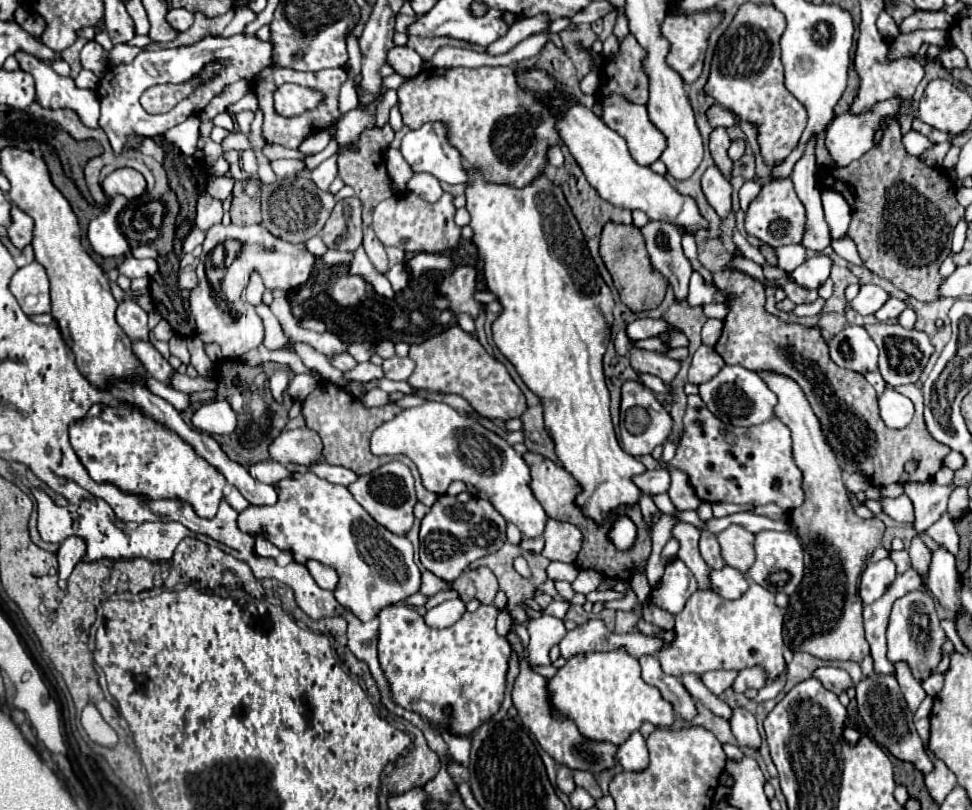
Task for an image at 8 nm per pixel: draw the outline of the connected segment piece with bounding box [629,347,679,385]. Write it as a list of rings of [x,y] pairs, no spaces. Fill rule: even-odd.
[[[631,347],[629,359],[635,371],[657,375],[663,379],[665,385],[671,385],[671,381],[675,379],[679,371],[679,361],[667,357],[665,353],[657,353],[657,351],[641,351],[641,349]]]

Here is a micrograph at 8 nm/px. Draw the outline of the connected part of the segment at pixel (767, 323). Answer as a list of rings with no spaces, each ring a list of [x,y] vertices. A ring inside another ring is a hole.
[[[741,271],[713,273],[715,285],[729,295],[727,317],[723,321],[723,335],[715,343],[715,351],[729,365],[741,365],[751,371],[773,369],[795,379],[805,391],[815,415],[821,421],[827,443],[837,455],[837,463],[845,473],[861,471],[871,485],[885,487],[891,483],[909,481],[933,481],[941,469],[949,447],[935,443],[927,435],[923,423],[923,397],[917,385],[899,387],[897,391],[909,397],[915,405],[915,417],[905,429],[889,429],[883,425],[877,413],[877,391],[865,381],[861,373],[837,367],[827,351],[827,343],[821,339],[815,327],[801,327],[797,323],[783,323],[777,317],[765,313],[765,293],[759,281],[749,279]],[[917,461],[913,473],[905,471],[905,463]]]

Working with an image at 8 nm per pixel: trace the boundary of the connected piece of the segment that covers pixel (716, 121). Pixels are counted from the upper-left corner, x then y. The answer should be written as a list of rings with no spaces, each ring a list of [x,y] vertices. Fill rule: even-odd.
[[[713,103],[709,109],[707,109],[707,117],[711,121],[713,127],[731,127],[735,123],[733,115],[729,115],[723,107],[719,107],[717,103]]]

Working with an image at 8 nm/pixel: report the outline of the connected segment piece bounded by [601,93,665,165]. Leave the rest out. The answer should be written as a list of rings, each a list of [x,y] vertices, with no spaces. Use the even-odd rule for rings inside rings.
[[[619,93],[601,99],[601,119],[607,127],[619,133],[629,147],[631,157],[639,165],[651,165],[665,149],[663,133],[649,121],[645,105],[627,101]]]

